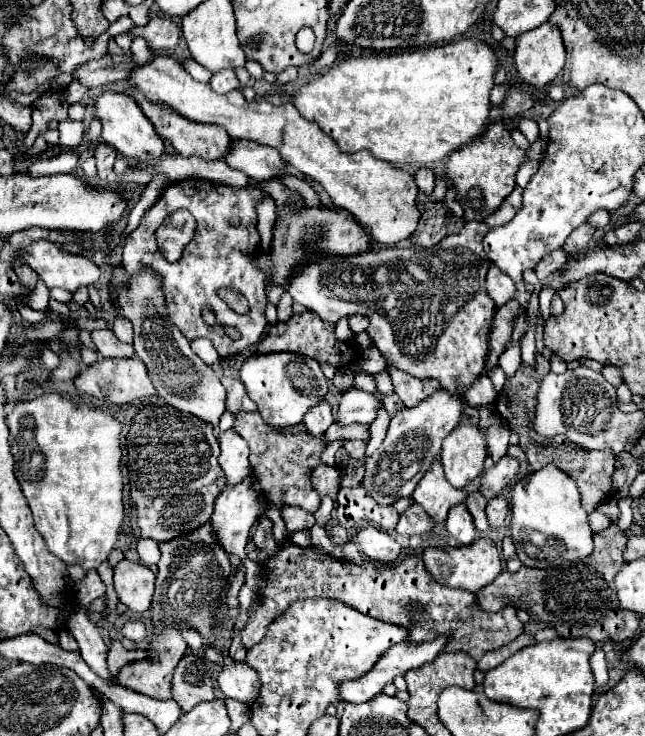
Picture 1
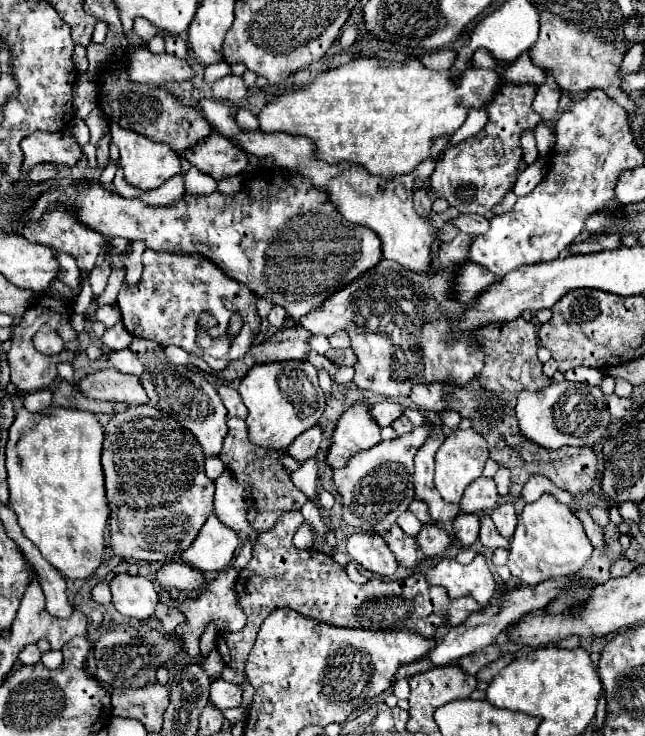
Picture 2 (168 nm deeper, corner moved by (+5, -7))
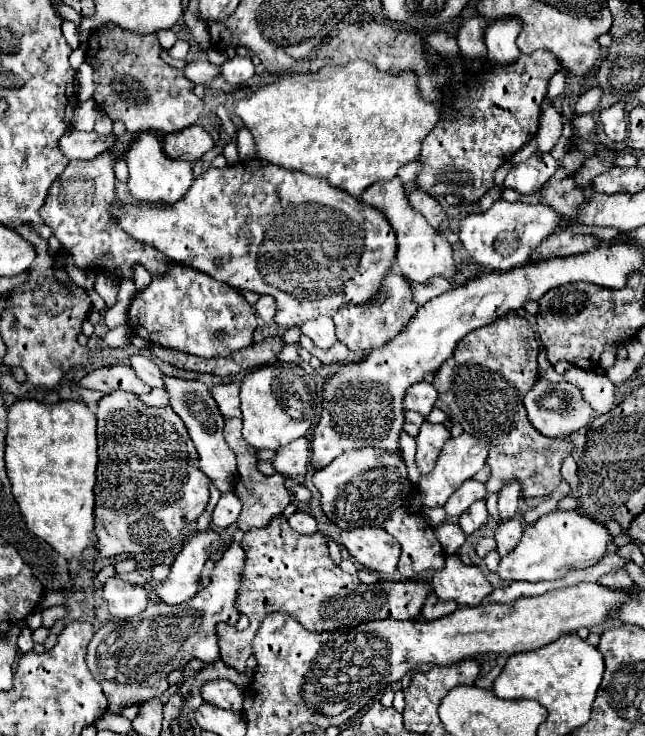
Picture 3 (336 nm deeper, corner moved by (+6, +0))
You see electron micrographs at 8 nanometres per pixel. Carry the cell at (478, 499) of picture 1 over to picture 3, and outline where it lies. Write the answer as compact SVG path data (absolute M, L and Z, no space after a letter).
M515 515L509 521L501 521L497 523L497 533L495 533L495 541L497 541L497 553L501 557L505 557L507 553L513 551L515 543L519 541L519 535L523 531L523 517Z

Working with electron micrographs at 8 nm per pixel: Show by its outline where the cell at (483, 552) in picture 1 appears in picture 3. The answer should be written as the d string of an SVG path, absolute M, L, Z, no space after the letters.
M447 555L445 567L431 577L433 593L439 599L455 599L465 605L479 605L491 591L491 583L477 565L465 565L459 555Z

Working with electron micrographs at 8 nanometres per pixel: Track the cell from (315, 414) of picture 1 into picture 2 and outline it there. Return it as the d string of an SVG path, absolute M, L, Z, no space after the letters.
M312 426L304 434L300 434L300 438L296 438L296 442L292 442L292 446L288 448L288 456L298 462L306 462L308 458L316 456L320 440L322 440L320 426Z

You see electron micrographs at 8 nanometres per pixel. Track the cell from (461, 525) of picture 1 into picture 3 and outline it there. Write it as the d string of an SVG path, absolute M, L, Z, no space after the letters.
M479 501L475 505L471 505L461 517L459 517L459 527L463 529L465 535L471 535L473 531L477 531L485 521L487 521L489 513L485 509L485 501Z

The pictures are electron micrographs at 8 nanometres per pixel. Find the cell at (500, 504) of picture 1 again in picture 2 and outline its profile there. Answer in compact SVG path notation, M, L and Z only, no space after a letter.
M506 502L506 504L500 504L492 510L492 516L490 516L498 528L498 532L504 536L504 538L512 538L514 530L516 530L516 510L514 510L514 504L512 502Z

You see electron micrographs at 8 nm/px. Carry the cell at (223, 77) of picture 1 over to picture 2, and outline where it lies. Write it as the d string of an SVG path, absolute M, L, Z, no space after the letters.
M226 74L224 78L216 80L214 82L214 98L216 100L228 100L228 102L240 102L246 92L248 92L248 86L244 84L244 78L242 76L236 76L236 74Z

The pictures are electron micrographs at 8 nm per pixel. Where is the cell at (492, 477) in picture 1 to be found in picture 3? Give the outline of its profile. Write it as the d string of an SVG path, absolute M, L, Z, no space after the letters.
M469 479L465 481L451 497L449 501L445 503L445 511L447 515L453 515L453 517L459 517L463 511L467 511L475 501L481 501L487 497L487 487L485 483L481 481L475 481L475 479Z

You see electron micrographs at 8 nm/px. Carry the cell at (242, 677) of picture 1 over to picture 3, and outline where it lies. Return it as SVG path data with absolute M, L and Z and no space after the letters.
M227 679L209 681L201 689L201 697L205 699L205 703L211 703L211 705L217 705L223 709L233 709L233 711L243 709L243 691Z

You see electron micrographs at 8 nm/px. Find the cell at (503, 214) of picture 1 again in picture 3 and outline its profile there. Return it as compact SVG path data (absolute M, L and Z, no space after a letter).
M415 189L415 191L409 193L409 203L411 203L411 207L415 207L415 211L419 211L419 213L427 219L427 223L429 223L431 227L435 227L435 229L437 229L443 221L449 219L447 213L443 211L441 203L439 203L437 199L433 199L431 195L427 195L425 191L421 191L421 189Z

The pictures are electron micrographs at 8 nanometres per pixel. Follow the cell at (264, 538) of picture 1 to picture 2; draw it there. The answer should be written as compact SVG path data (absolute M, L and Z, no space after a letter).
M224 470L222 476L216 480L216 494L214 494L214 514L224 522L228 528L248 534L252 542L256 542L258 534L252 534L248 522L246 522L246 500L244 500L244 488L236 482L234 474L230 470Z

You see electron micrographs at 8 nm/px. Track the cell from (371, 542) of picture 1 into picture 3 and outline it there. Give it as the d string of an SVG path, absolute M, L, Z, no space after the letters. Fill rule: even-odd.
M361 527L341 533L341 543L349 549L351 557L357 559L371 571L395 573L399 563L399 543L381 527ZM393 545L397 545L397 557L393 559Z

